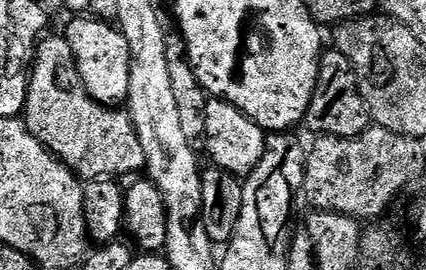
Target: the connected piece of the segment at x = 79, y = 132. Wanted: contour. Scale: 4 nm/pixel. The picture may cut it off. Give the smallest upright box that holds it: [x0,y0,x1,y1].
[25,34,147,181]

